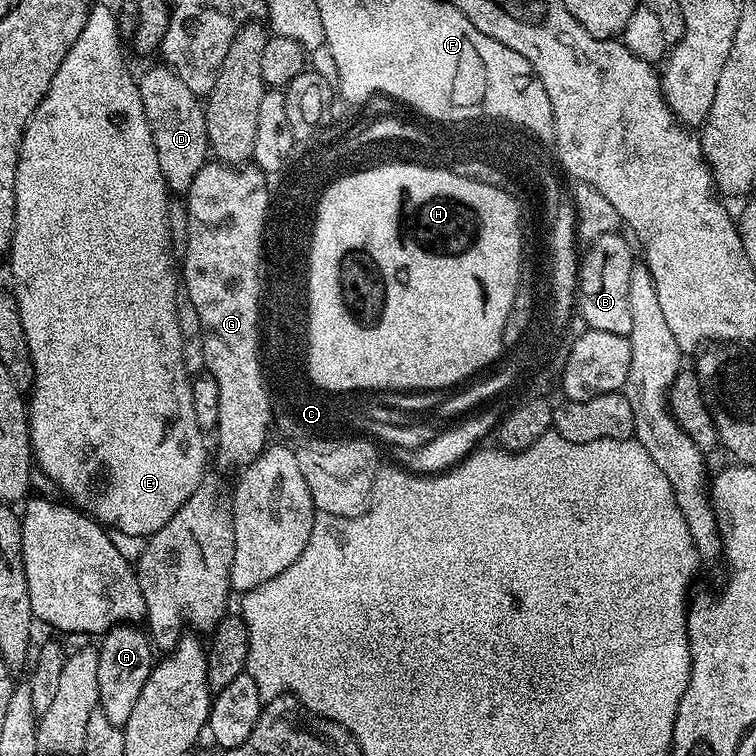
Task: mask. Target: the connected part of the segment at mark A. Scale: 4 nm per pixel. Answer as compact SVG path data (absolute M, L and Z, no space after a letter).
M131 623L118 624L109 632L103 633L104 640L98 645L98 710L110 718L110 722L123 726L126 718L134 711L134 702L146 686L154 663L154 645L145 629Z

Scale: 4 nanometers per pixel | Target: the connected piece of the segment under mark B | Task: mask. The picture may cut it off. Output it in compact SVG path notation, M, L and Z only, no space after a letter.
M619 231L602 234L602 238L591 241L587 245L588 253L585 256L583 253L579 261L578 316L585 320L588 328L606 330L606 334L628 336L630 334L630 274L634 257L632 257L633 245L631 243L628 245L620 235Z

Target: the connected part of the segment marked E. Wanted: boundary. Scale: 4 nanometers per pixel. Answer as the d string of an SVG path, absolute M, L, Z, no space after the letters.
M104 4L98 5L97 8L96 5L89 7L86 26L82 26L82 34L78 34L78 42L74 42L74 46L70 46L70 50L66 54L66 58L62 58L62 66L58 66L58 74L54 74L54 82L50 86L50 90L46 90L42 102L34 110L34 114L24 131L22 146L20 147L18 174L14 182L16 225L14 226L14 242L12 243L10 259L12 259L12 280L16 283L14 295L18 302L20 317L22 318L22 330L26 330L26 342L30 346L30 358L34 364L34 378L32 379L30 389L32 400L30 396L26 407L28 409L28 433L32 439L32 454L35 467L39 471L41 468L69 496L65 497L75 507L79 508L81 512L91 516L93 520L107 526L109 529L116 529L125 534L134 534L135 536L147 538L153 536L158 530L162 530L162 526L166 526L166 522L170 522L170 518L174 518L174 514L178 514L178 510L184 505L186 498L190 498L194 494L194 490L198 490L198 486L204 481L206 475L204 467L208 464L208 452L210 456L210 448L209 445L208 448L204 445L205 433L198 426L198 418L194 418L192 382L189 373L184 371L184 363L182 362L182 334L178 334L178 314L176 313L178 264L172 254L170 230L168 229L168 202L170 193L168 191L168 184L162 178L162 166L158 166L158 150L154 150L154 138L152 137L150 126L146 122L146 110L142 106L140 85L137 77L134 75L134 72L132 76L127 62L124 61L123 54L116 52L120 48L120 43L122 43L122 37L120 35L120 23L116 21L116 12L113 9L108 9Z

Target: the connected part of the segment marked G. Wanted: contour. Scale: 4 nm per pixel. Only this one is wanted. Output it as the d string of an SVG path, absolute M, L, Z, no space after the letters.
M205 162L202 166L202 170L198 170L198 174L194 174L194 182L190 182L186 193L186 203L188 205L188 237L186 238L186 258L182 261L182 288L183 291L190 298L190 302L194 302L194 310L198 310L198 318L202 322L202 330L204 331L204 366L206 371L212 375L214 382L218 382L218 422L214 429L214 435L216 435L216 448L214 444L214 452L220 455L220 460L225 464L226 467L232 468L235 464L240 464L239 466L247 466L255 456L260 455L264 451L266 445L262 442L262 432L254 432L258 430L260 426L258 424L264 424L260 422L260 418L274 418L274 416L258 416L258 414L274 414L273 410L266 410L266 412L256 412L256 418L254 418L254 408L273 408L273 406L254 406L254 400L262 400L270 395L270 388L266 385L266 376L254 376L254 358L262 358L262 354L254 354L254 348L262 348L261 343L259 342L258 337L256 337L256 313L260 310L260 258L262 262L262 253L266 248L266 229L268 226L268 221L270 219L270 196L268 200L268 180L269 177L265 173L261 172L259 168L255 166L233 166L221 162Z

